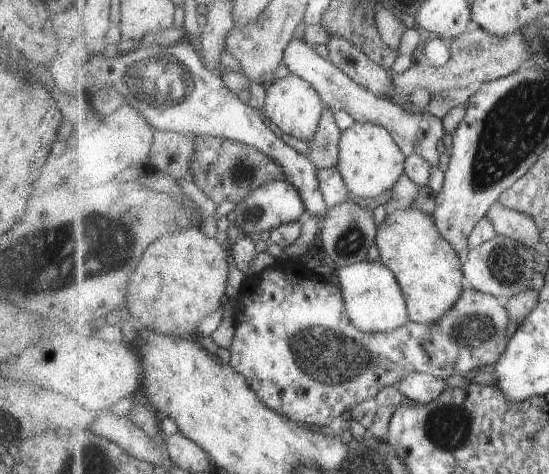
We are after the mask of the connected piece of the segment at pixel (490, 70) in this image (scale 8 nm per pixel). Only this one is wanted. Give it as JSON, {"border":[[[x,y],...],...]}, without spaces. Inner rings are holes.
{"border":[[[482,26],[473,31],[455,36],[449,42],[451,58],[439,68],[412,64],[405,72],[392,75],[392,81],[407,96],[411,96],[418,86],[431,91],[452,88],[470,88],[484,82],[499,80],[516,71],[524,63],[531,62],[529,46],[525,43],[523,31],[518,30],[509,36],[495,36],[487,32]]]}

